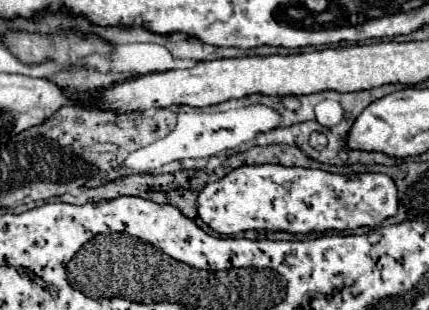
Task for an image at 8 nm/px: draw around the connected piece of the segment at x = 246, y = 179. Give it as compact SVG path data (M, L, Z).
M263 164L263 165L242 165L238 169L234 169L232 173L228 173L226 177L222 177L220 181L208 183L200 195L198 195L198 217L214 231L224 233L224 235L236 235L248 229L256 229L256 231L288 231L288 233L312 233L312 231L344 231L344 229L356 229L356 227L376 227L380 225L384 219L396 215L398 211L398 191L394 181L384 175L384 173L358 173L358 175L338 175L338 173L328 173L322 169L304 169L304 167L284 167L284 165L277 164Z

